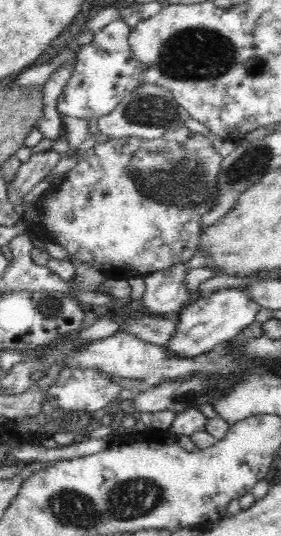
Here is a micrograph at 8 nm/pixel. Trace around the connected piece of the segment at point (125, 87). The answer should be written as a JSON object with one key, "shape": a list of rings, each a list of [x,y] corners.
{"shape":[[[122,19],[112,20],[102,30],[94,32],[90,43],[77,47],[74,70],[70,80],[62,90],[57,100],[59,114],[82,120],[100,120],[102,116],[110,114],[126,94],[142,85],[142,67],[140,61],[130,49],[131,30]]]}

